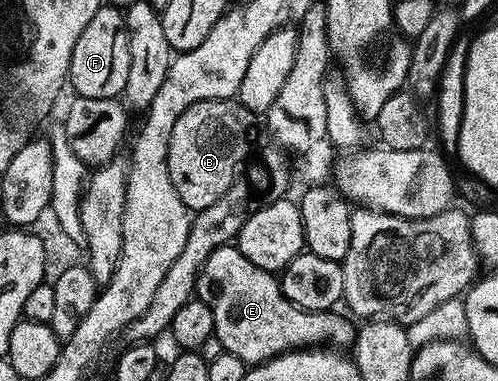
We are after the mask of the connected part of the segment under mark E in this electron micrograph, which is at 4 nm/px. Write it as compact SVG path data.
M235 245L219 247L213 253L209 253L209 261L205 261L205 265L199 270L199 280L195 290L197 298L205 301L209 309L213 309L214 334L221 341L223 350L233 353L233 357L241 357L241 361L249 365L266 363L278 355L286 355L288 351L319 349L324 345L330 345L335 349L347 349L355 342L357 327L356 324L350 323L352 320L346 314L338 315L340 312L335 309L306 311L293 305L293 301L285 297L282 282L272 272L253 265L253 261L249 261L249 257L241 254Z

